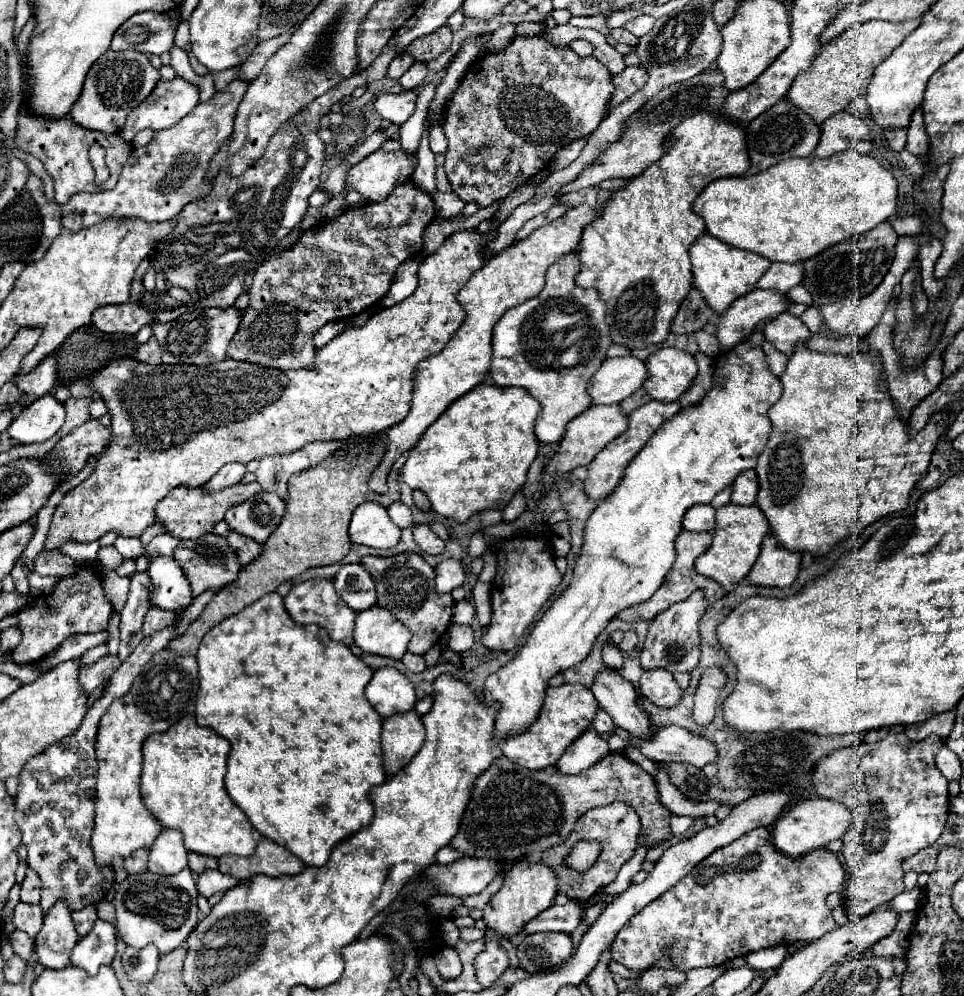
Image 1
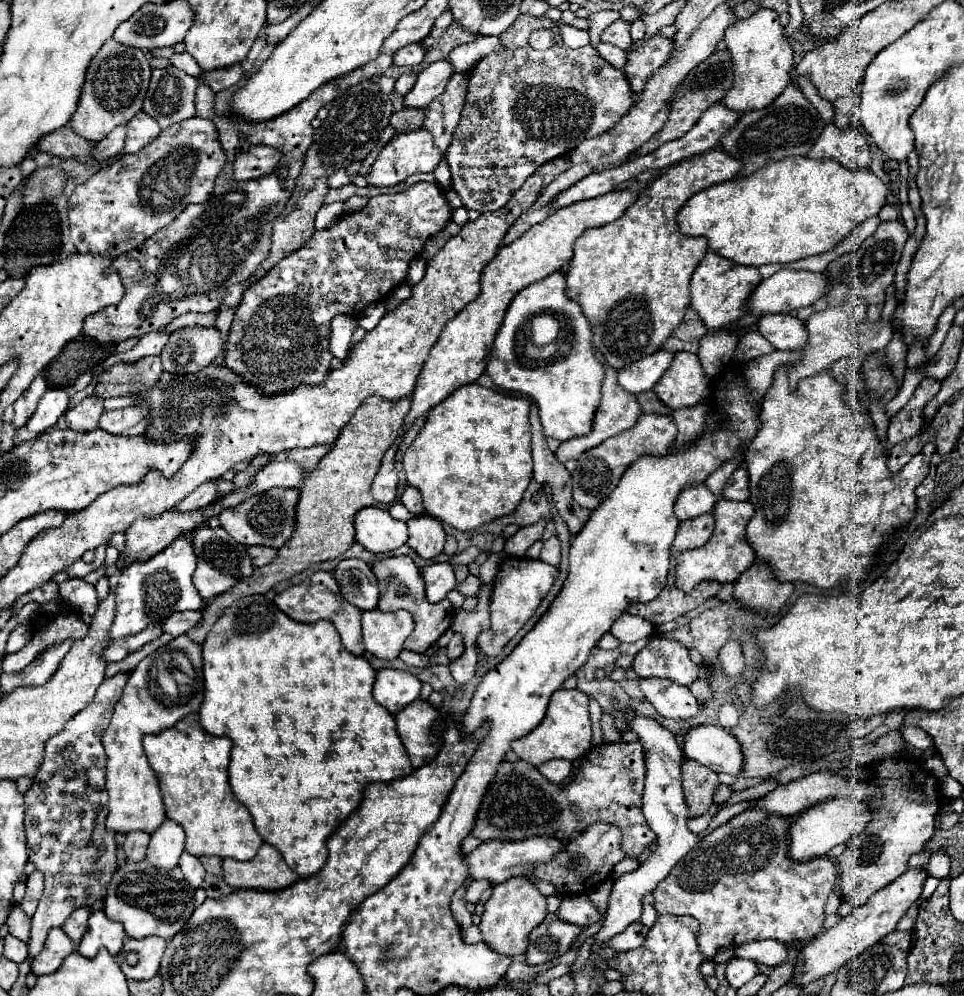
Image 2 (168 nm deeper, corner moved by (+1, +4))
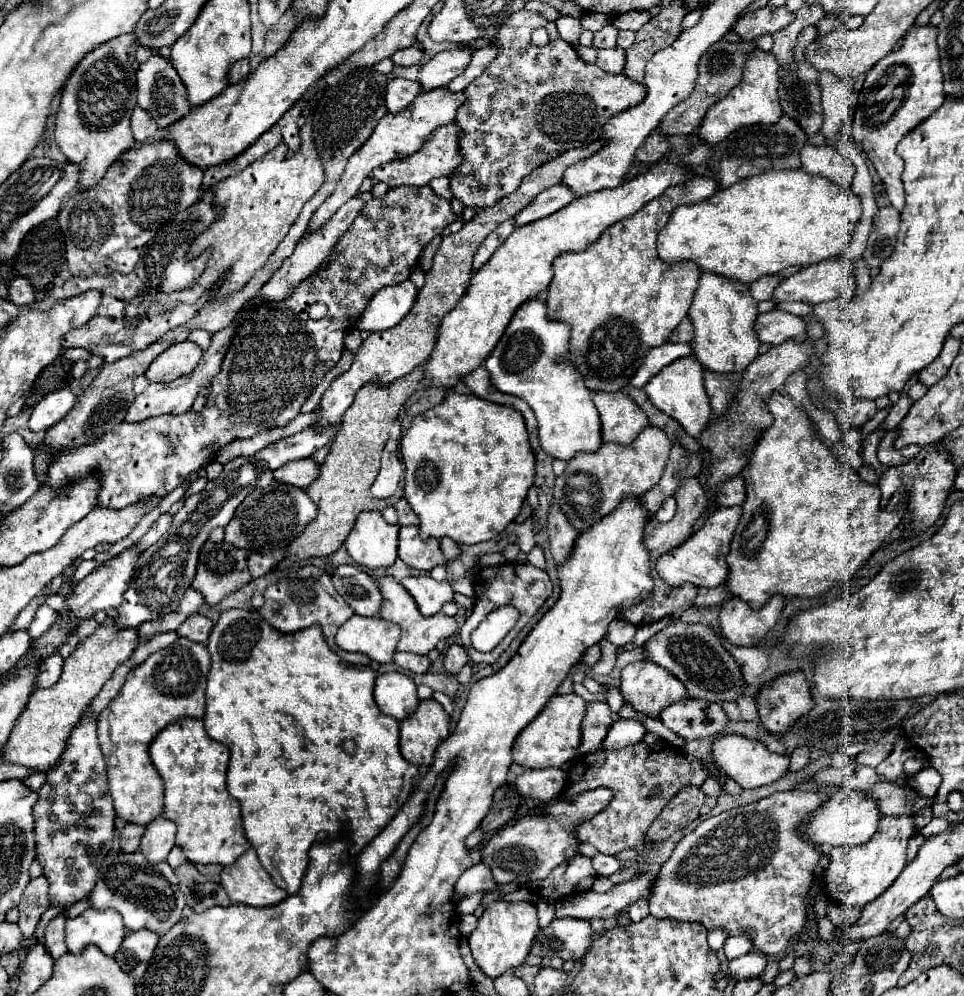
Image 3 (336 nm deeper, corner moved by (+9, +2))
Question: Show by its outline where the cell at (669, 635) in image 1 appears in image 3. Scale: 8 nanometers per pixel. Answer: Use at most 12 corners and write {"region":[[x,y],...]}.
{"region":[[648,660],[622,670],[620,692],[658,716],[688,696],[674,674]]}

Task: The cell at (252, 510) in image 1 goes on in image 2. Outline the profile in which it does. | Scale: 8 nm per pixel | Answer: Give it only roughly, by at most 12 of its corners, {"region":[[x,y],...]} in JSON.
{"region":[[270,488],[220,512],[240,544],[282,548],[298,488]]}

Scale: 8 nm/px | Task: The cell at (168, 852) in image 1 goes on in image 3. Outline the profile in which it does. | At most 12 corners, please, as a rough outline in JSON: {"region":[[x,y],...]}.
{"region":[[158,816],[146,826],[140,852],[164,862],[174,846],[176,824]]}

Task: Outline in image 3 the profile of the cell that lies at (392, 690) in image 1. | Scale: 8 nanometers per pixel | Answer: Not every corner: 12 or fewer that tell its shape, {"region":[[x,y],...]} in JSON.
{"region":[[402,672],[380,674],[374,700],[404,720],[418,706],[416,684]]}

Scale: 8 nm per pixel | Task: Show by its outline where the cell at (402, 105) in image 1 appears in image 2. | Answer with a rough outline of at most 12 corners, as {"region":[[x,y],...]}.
{"region":[[448,58],[426,66],[404,106],[426,108],[454,74]]}

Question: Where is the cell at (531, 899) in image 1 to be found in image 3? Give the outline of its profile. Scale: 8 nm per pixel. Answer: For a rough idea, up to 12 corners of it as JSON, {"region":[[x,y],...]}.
{"region":[[496,900],[468,944],[490,978],[524,962],[534,904]]}

